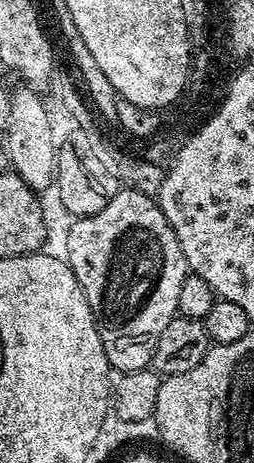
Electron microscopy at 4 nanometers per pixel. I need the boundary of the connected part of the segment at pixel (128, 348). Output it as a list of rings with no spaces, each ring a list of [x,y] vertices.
[[[119,189],[100,213],[75,218],[71,223],[74,224],[66,235],[64,258],[72,273],[76,273],[80,289],[84,289],[111,368],[118,373],[147,370],[156,341],[160,341],[160,333],[164,333],[168,321],[178,315],[180,285],[188,274],[186,258],[180,249],[180,241],[176,241],[176,233],[172,233],[172,225],[168,225],[151,196],[129,189]]]

